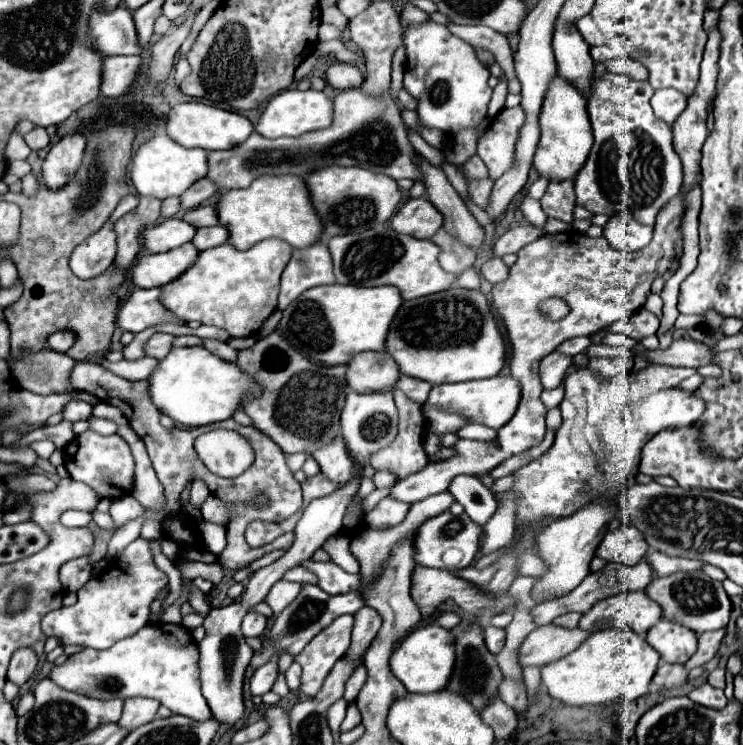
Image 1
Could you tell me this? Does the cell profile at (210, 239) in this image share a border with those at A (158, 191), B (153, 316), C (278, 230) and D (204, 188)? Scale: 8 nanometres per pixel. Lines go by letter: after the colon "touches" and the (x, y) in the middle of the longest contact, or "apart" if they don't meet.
A: apart
B: apart
C: touches (225, 228)
D: apart

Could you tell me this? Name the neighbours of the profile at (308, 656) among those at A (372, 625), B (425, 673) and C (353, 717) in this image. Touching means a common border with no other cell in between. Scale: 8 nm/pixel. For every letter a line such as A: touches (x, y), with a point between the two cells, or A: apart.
A: touches (351, 635)
B: apart
C: apart

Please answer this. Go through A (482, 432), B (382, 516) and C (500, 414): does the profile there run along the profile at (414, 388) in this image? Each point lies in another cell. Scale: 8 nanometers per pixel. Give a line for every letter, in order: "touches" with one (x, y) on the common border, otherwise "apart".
A: apart
B: apart
C: touches (427, 395)

